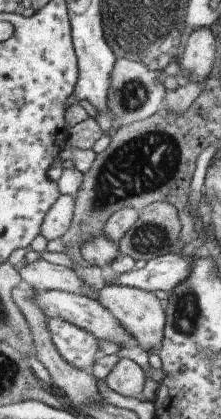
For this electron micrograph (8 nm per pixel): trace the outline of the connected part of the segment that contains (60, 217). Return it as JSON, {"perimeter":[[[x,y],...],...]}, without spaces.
{"perimeter":[[[60,195],[56,202],[47,210],[40,226],[40,234],[48,242],[61,238],[71,224],[74,210],[74,198]]]}

